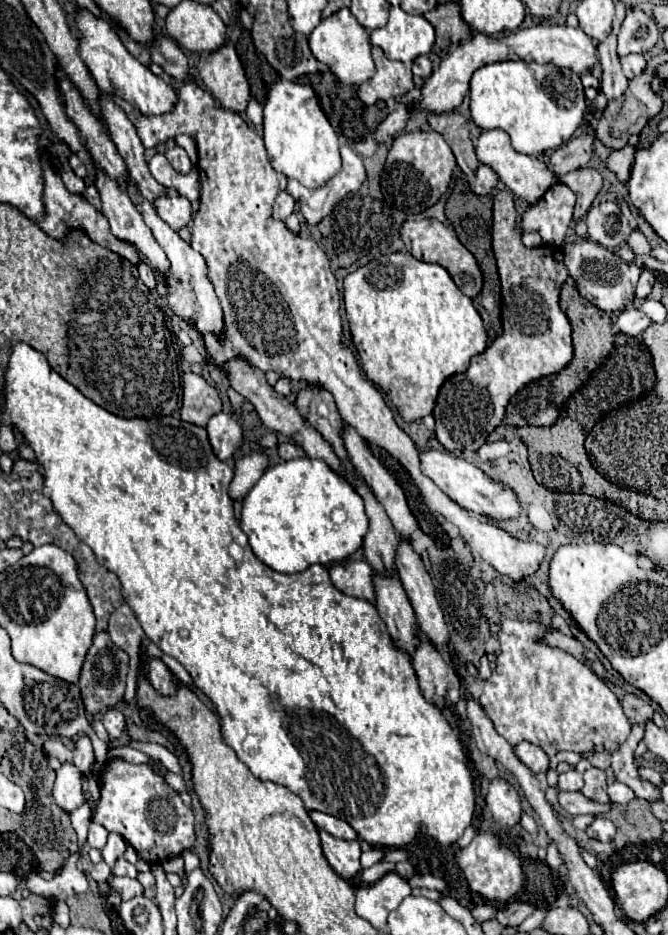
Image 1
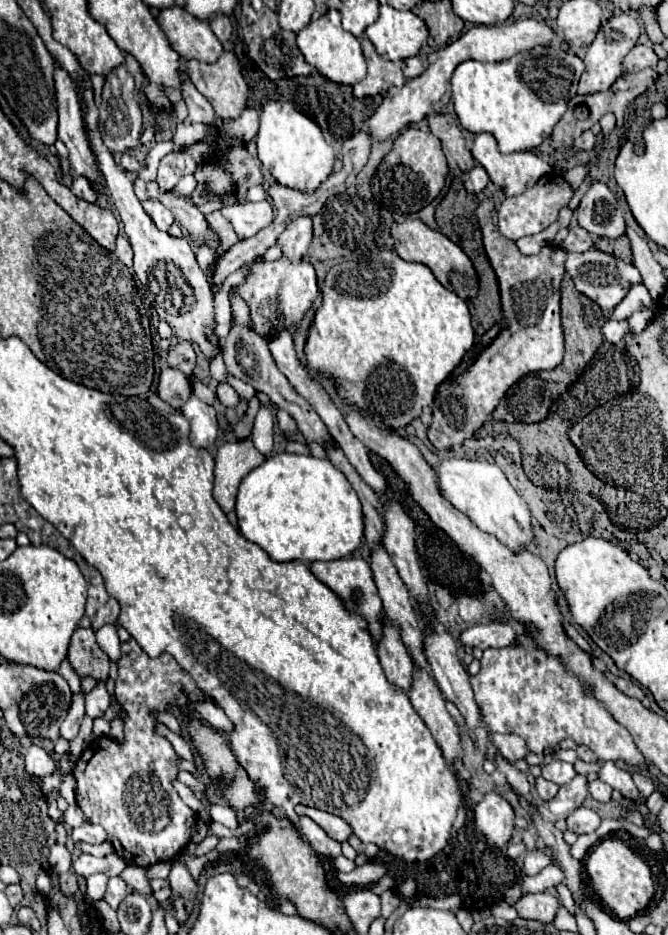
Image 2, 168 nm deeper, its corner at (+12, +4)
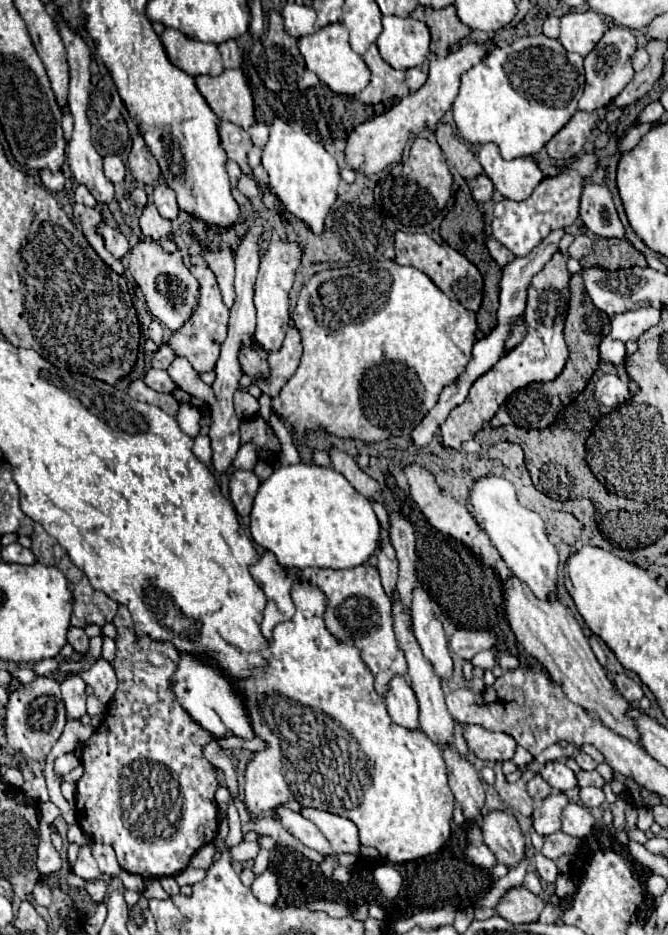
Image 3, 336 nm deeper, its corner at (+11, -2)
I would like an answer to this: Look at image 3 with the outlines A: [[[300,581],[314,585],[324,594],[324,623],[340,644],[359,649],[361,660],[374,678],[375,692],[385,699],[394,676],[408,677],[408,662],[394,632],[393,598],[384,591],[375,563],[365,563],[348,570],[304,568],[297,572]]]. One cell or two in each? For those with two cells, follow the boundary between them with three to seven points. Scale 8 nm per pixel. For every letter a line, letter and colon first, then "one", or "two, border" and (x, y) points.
A: one

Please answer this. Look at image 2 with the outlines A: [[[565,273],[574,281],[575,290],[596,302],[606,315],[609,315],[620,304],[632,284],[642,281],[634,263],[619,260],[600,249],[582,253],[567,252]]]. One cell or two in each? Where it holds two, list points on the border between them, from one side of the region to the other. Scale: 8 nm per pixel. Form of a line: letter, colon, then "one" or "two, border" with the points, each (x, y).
A: one

